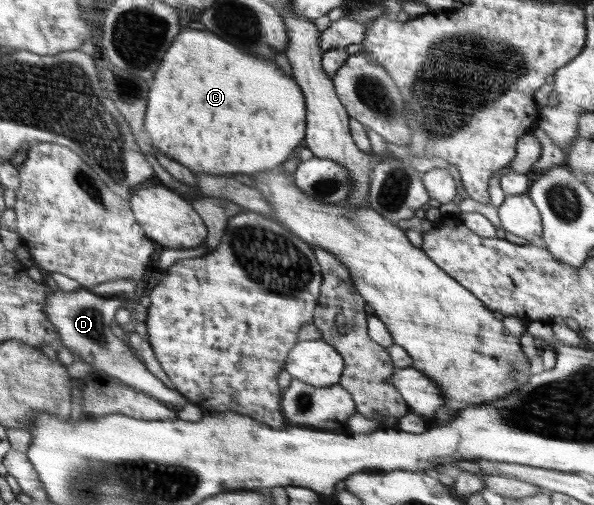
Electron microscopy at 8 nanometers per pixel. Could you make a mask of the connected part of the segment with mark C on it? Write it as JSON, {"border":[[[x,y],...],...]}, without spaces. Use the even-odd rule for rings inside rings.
{"border":[[[193,26],[183,28],[177,38],[173,39],[173,44],[170,44],[170,46],[171,48],[167,50],[159,70],[155,71],[153,78],[149,81],[151,84],[146,106],[144,130],[151,138],[153,150],[159,150],[165,156],[169,156],[171,160],[177,160],[179,164],[185,164],[195,174],[205,172],[205,174],[215,174],[215,176],[219,176],[219,174],[237,174],[237,172],[251,174],[251,172],[259,172],[259,170],[265,170],[265,168],[275,168],[289,158],[291,150],[295,146],[299,146],[303,136],[307,135],[307,101],[303,92],[301,92],[301,87],[296,83],[296,80],[291,78],[291,75],[283,74],[283,71],[275,66],[273,62],[267,62],[263,58],[255,58],[251,54],[245,54],[239,48],[235,48],[233,44],[219,38],[217,34],[207,32],[207,30],[199,30],[199,28],[193,28]]]}

